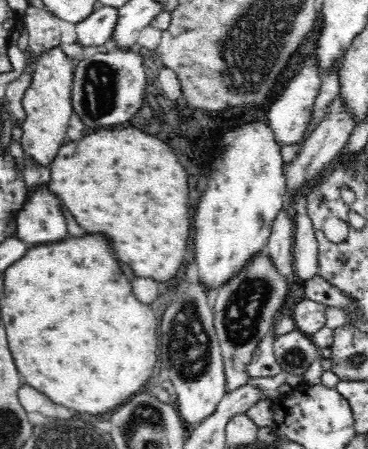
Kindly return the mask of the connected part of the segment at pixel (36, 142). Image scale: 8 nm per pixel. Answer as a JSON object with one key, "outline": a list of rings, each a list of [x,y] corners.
{"outline":[[[59,48],[43,54],[41,61],[34,67],[32,82],[23,96],[23,107],[27,117],[23,120],[23,137],[21,147],[25,154],[39,161],[41,165],[48,166],[50,160],[55,158],[59,148],[65,145],[65,138],[69,120],[73,115],[72,83],[74,68]]]}

